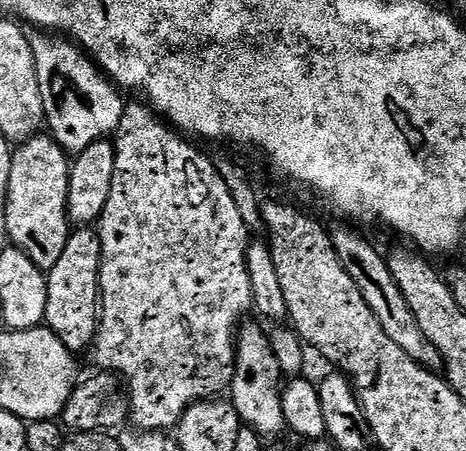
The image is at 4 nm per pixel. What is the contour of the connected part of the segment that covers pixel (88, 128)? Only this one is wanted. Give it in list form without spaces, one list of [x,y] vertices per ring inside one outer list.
[[[34,29],[29,32],[28,40],[31,52],[34,54],[35,73],[38,74],[38,87],[42,95],[45,124],[49,134],[59,146],[69,154],[77,155],[92,143],[115,134],[118,123],[122,119],[126,101],[120,97],[119,88],[101,71],[95,60],[75,42],[60,35]]]

